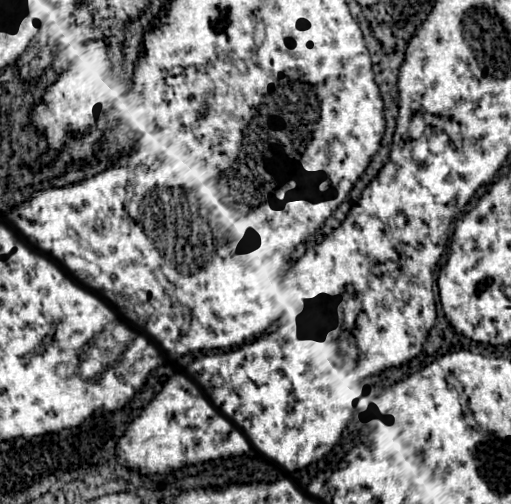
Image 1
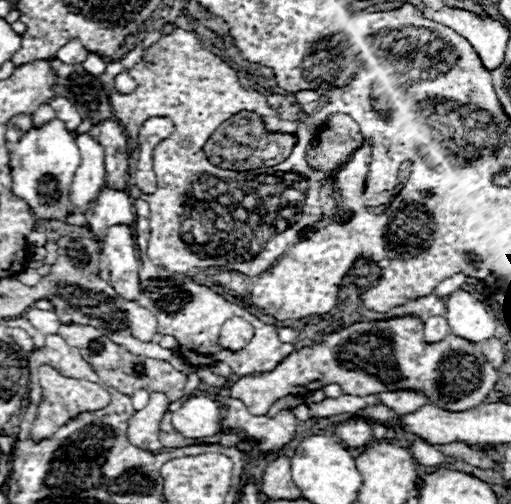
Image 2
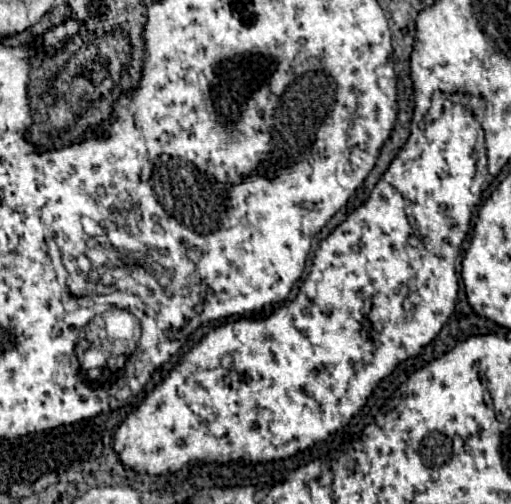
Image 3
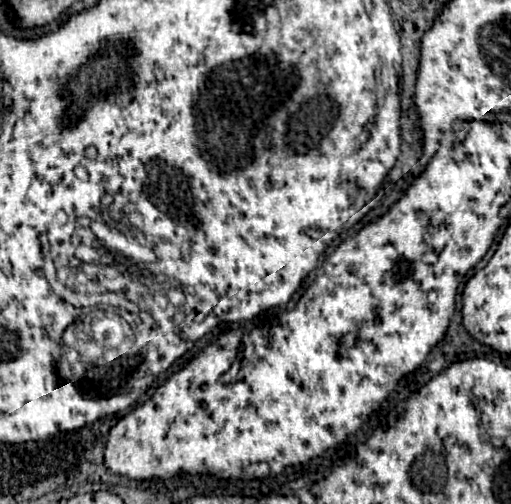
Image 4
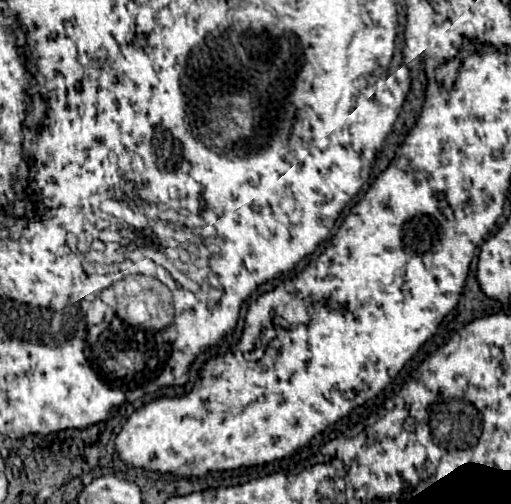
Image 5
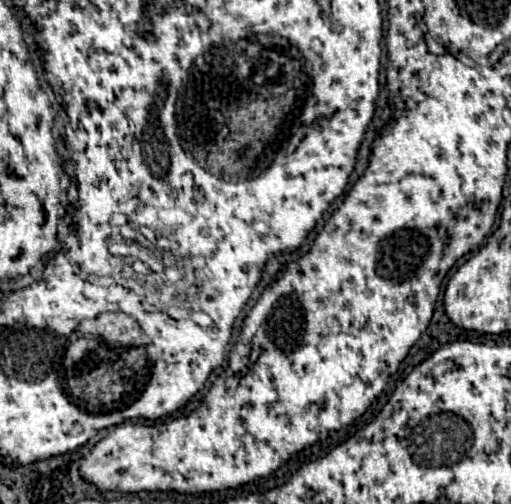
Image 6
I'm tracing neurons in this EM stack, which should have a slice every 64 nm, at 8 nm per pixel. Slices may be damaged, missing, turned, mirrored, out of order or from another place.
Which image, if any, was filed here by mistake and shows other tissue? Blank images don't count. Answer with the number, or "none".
2

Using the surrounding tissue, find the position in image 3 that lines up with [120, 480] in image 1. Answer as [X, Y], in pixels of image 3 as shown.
[127, 467]

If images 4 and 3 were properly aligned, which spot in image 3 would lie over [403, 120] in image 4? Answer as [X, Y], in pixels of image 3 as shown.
[392, 93]

